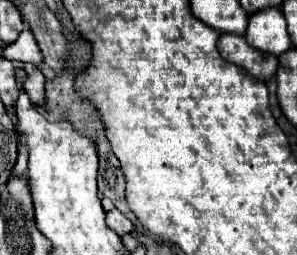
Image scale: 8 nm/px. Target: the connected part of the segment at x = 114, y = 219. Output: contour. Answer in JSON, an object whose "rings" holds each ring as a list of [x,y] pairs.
{"rings":[[[116,208],[106,214],[106,224],[108,224],[114,232],[118,232],[120,236],[130,234],[130,232],[134,230],[134,224],[132,224],[120,210],[116,210]]]}

